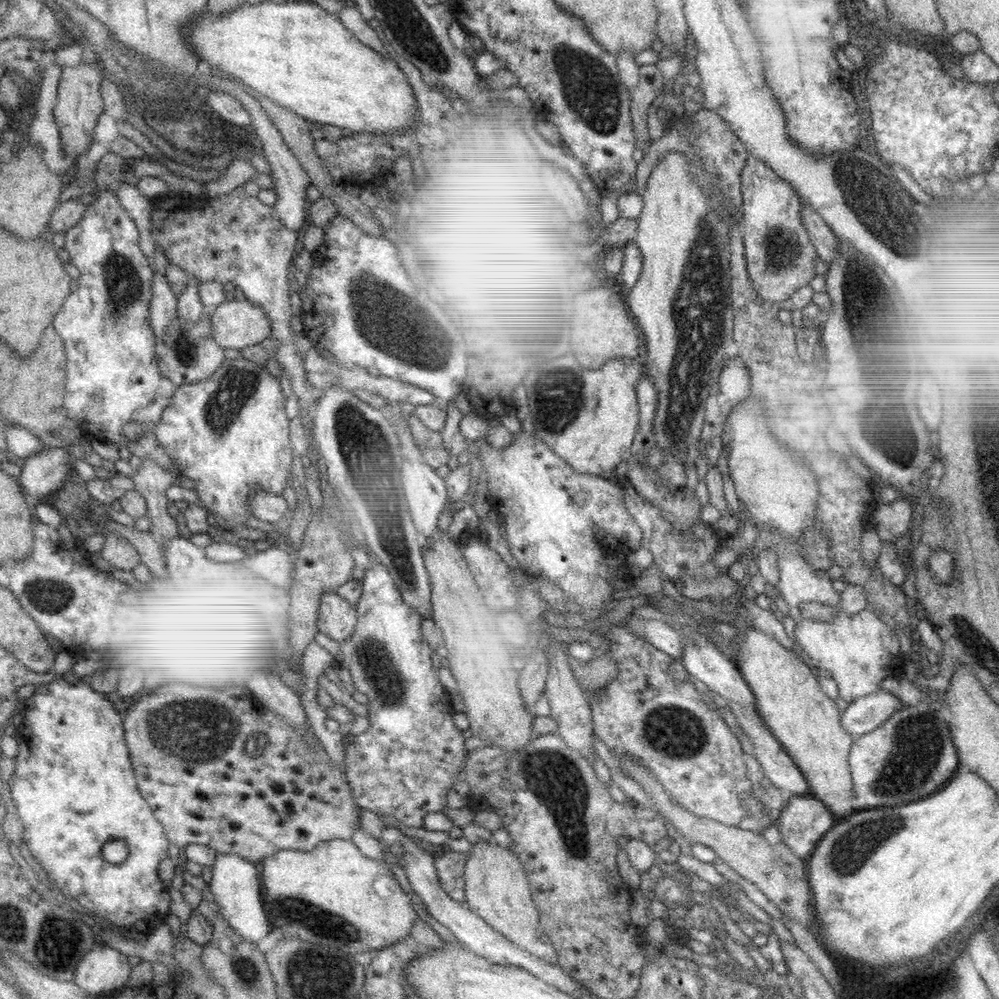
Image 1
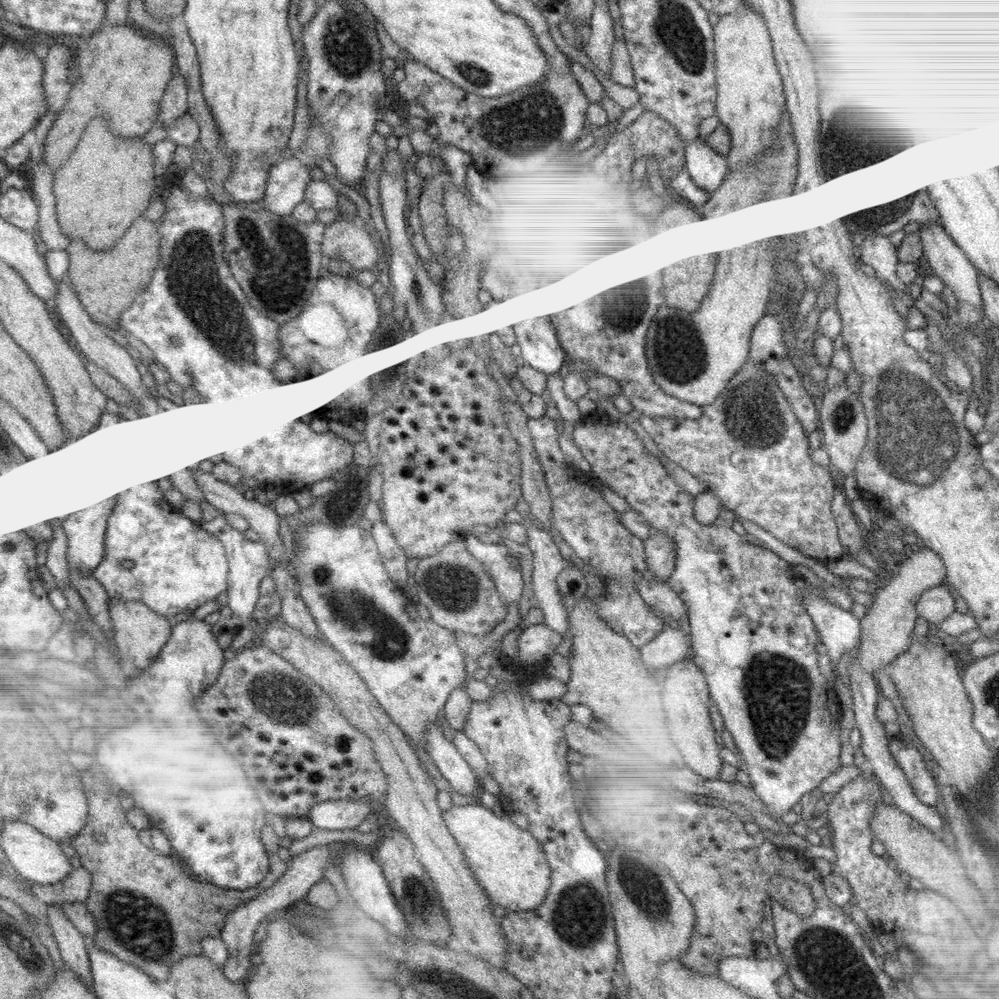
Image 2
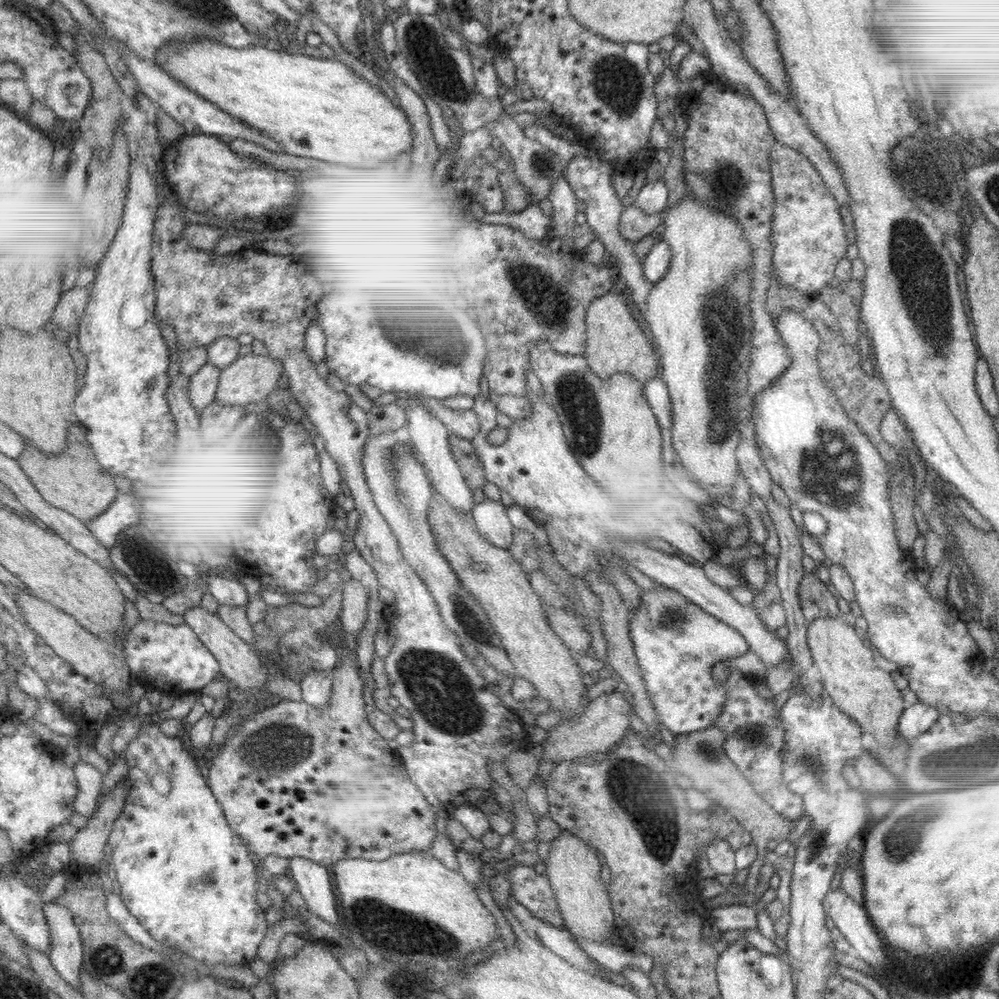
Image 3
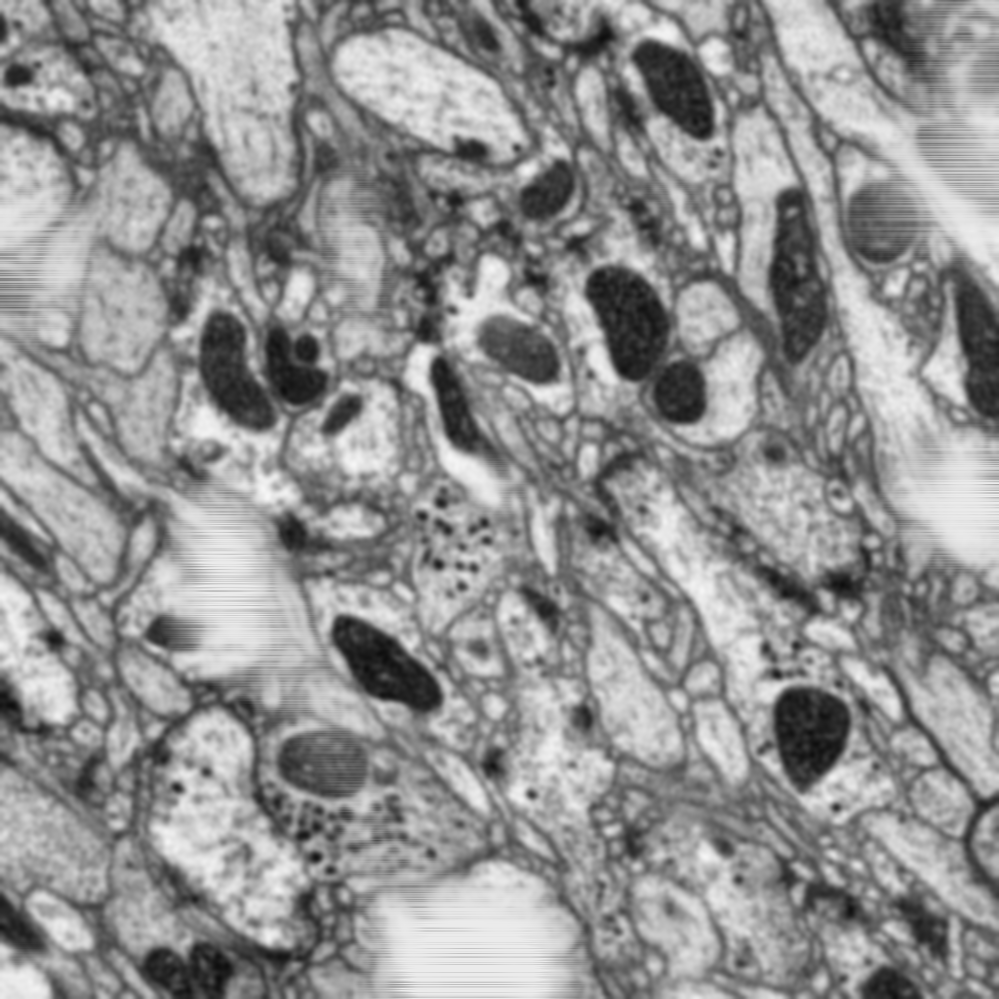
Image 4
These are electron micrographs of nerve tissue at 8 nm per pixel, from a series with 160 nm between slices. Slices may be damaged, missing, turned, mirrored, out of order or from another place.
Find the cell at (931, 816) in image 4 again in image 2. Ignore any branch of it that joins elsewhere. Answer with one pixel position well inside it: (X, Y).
(908, 759)

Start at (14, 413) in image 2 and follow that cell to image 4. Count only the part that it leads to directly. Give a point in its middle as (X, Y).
(17, 511)

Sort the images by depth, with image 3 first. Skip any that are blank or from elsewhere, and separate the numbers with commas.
3, 1, 4, 2

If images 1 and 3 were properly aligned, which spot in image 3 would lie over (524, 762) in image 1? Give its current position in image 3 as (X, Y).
(613, 783)

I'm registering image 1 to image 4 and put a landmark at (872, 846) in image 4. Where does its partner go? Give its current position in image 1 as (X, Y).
(725, 865)

